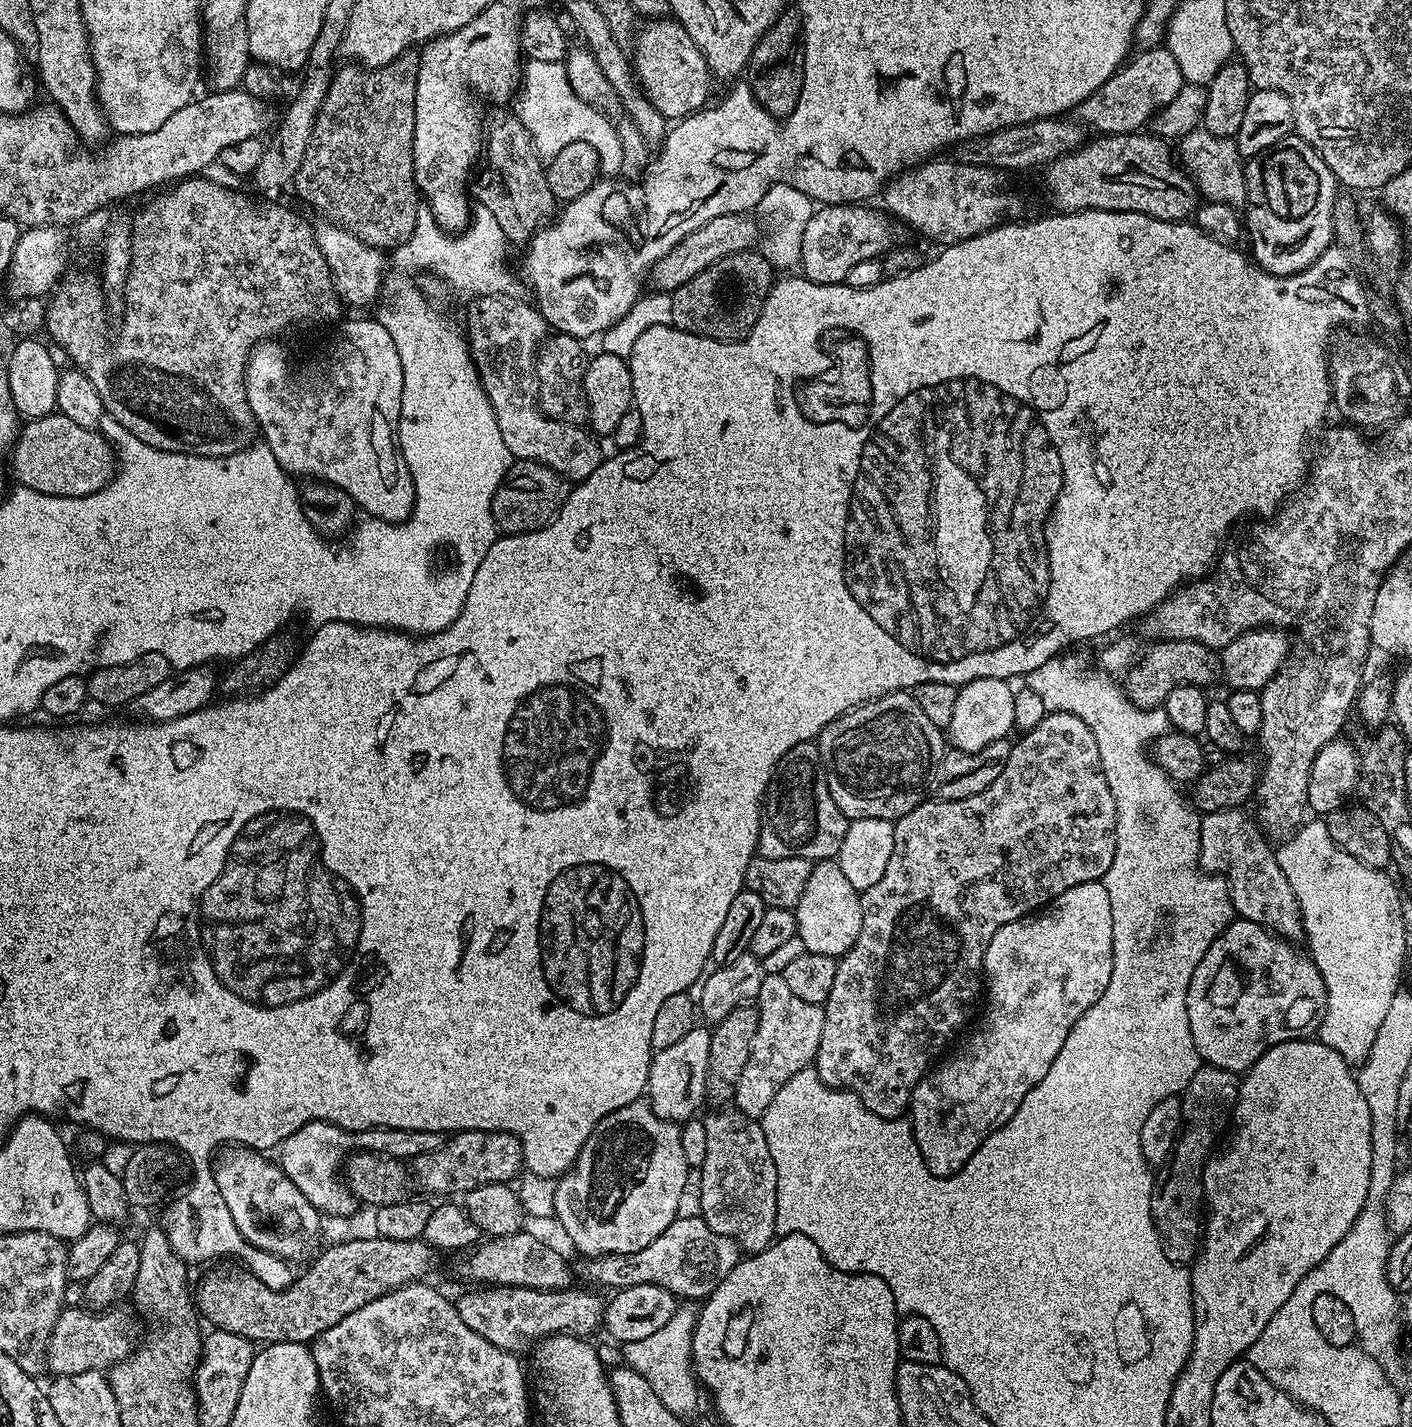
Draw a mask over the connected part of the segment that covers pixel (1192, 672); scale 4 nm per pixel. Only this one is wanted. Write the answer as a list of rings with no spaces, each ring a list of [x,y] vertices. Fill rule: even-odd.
[[[1156,640],[1153,648],[1143,653],[1128,669],[1122,680],[1122,689],[1128,699],[1139,708],[1159,708],[1164,699],[1183,684],[1193,684],[1195,688],[1207,689],[1221,675],[1220,657],[1202,642],[1193,640]]]

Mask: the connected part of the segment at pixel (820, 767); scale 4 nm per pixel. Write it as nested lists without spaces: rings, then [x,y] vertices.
[[[815,743],[796,744],[784,756],[772,772],[772,781],[764,793],[760,810],[760,837],[756,843],[759,855],[766,858],[806,858],[813,862],[830,860],[840,855],[842,838],[850,821],[834,802],[828,785],[828,775],[824,772],[824,763],[820,760],[820,750]]]

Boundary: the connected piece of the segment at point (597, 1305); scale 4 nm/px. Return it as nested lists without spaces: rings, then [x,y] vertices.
[[[480,1286],[475,1290],[477,1292],[455,1297],[458,1318],[503,1352],[524,1354],[528,1347],[529,1351],[549,1336],[591,1337],[591,1332],[601,1327],[604,1318],[605,1301],[579,1286],[550,1290],[547,1294],[537,1288],[503,1286]]]

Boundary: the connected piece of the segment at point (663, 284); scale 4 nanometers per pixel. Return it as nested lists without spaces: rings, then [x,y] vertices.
[[[737,214],[710,218],[710,222],[706,222],[706,226],[698,226],[698,230],[686,234],[686,238],[682,238],[682,242],[675,244],[662,258],[658,258],[656,264],[652,265],[650,277],[652,276],[653,285],[651,287],[671,294],[676,291],[678,286],[690,282],[690,278],[694,278],[694,274],[702,274],[702,270],[706,270],[706,266],[726,258],[732,252],[749,251],[758,240],[757,221],[755,219],[752,221],[750,217],[751,215],[748,214]]]

